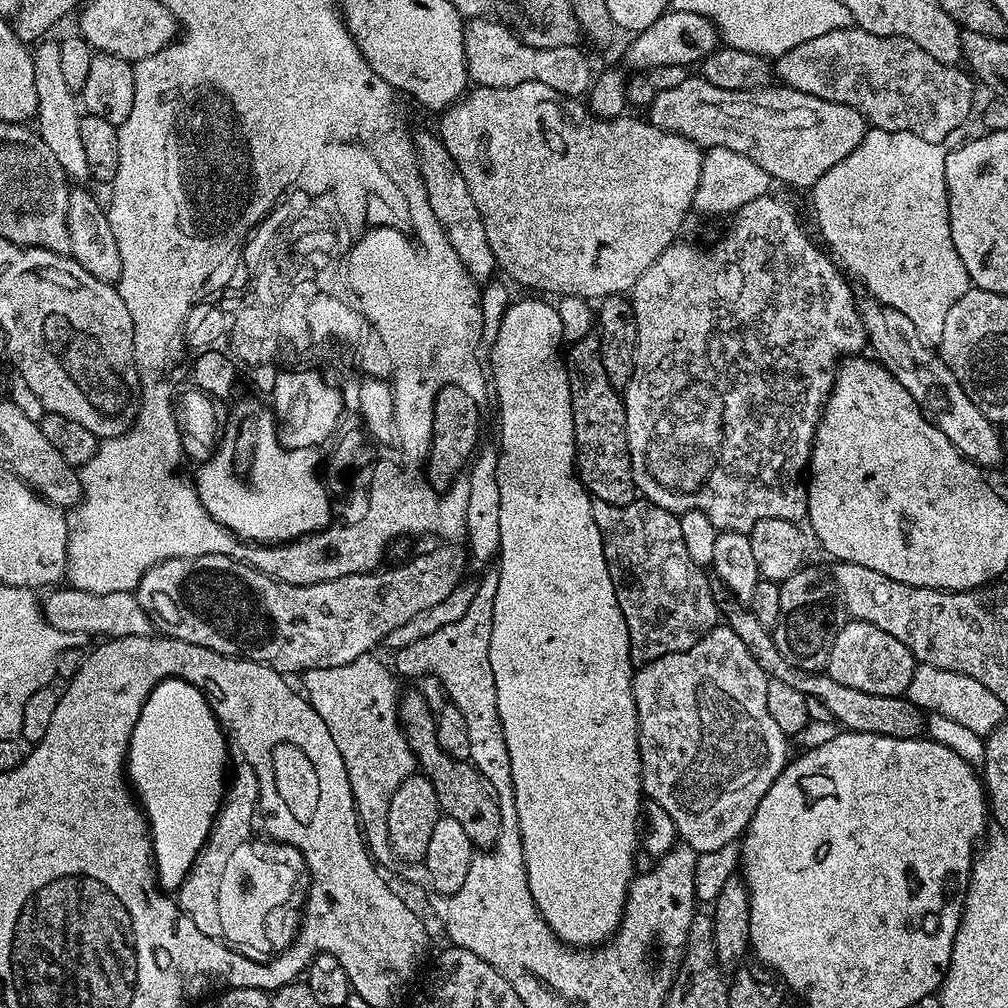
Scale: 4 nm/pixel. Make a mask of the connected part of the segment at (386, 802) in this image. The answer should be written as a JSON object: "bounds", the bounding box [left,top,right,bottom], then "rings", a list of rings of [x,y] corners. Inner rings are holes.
{"bounds":[302,664,413,866],"rings":[[[350,664],[352,668],[330,666],[306,670],[302,674],[302,692],[308,704],[318,710],[318,718],[326,722],[330,738],[334,738],[334,746],[338,746],[338,754],[342,754],[356,803],[356,816],[360,819],[360,833],[372,859],[377,865],[385,866],[394,860],[388,825],[390,798],[394,798],[394,790],[413,772],[408,764],[400,764],[400,748],[388,748],[388,716],[356,716],[356,664]],[[384,748],[388,748],[388,752],[384,752]]]}

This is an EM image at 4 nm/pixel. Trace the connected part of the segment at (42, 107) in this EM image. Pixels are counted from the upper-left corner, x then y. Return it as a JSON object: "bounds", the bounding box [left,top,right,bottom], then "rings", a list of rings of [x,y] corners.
{"bounds":[32,43,90,182],"rings":[[[41,43],[32,54],[34,90],[38,90],[38,106],[36,107],[34,124],[42,142],[46,142],[46,146],[50,146],[54,158],[58,158],[58,166],[62,166],[68,180],[84,182],[80,180],[87,181],[89,179],[90,164],[86,162],[86,149],[82,146],[82,122],[80,121],[82,104],[77,93],[72,92],[70,86],[66,86],[66,81],[64,81],[61,56],[58,55],[59,43],[48,43]]]}

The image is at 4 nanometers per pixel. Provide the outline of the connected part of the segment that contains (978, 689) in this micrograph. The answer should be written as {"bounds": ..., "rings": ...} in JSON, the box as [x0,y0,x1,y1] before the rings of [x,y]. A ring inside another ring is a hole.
{"bounds":[906,663,1006,737],"rings":[[[917,663],[914,678],[910,678],[910,686],[906,698],[915,708],[924,714],[942,714],[942,718],[951,718],[961,726],[974,730],[974,734],[987,737],[1002,723],[1005,723],[1006,706],[997,696],[990,694],[982,682],[970,678],[954,670],[942,670],[938,666]]]}

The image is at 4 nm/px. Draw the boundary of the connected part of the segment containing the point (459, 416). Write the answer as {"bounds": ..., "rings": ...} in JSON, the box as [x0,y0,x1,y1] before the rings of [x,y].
{"bounds":[426,384,480,494],"rings":[[[448,384],[436,395],[434,422],[432,423],[432,445],[426,461],[428,483],[443,494],[453,487],[452,484],[469,467],[480,440],[480,408],[477,397],[466,394],[466,390]]]}

